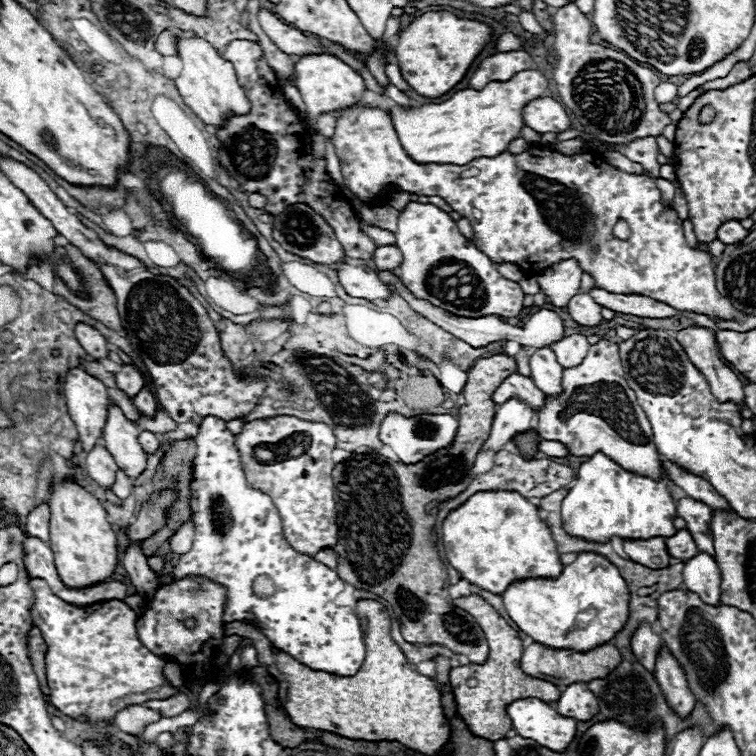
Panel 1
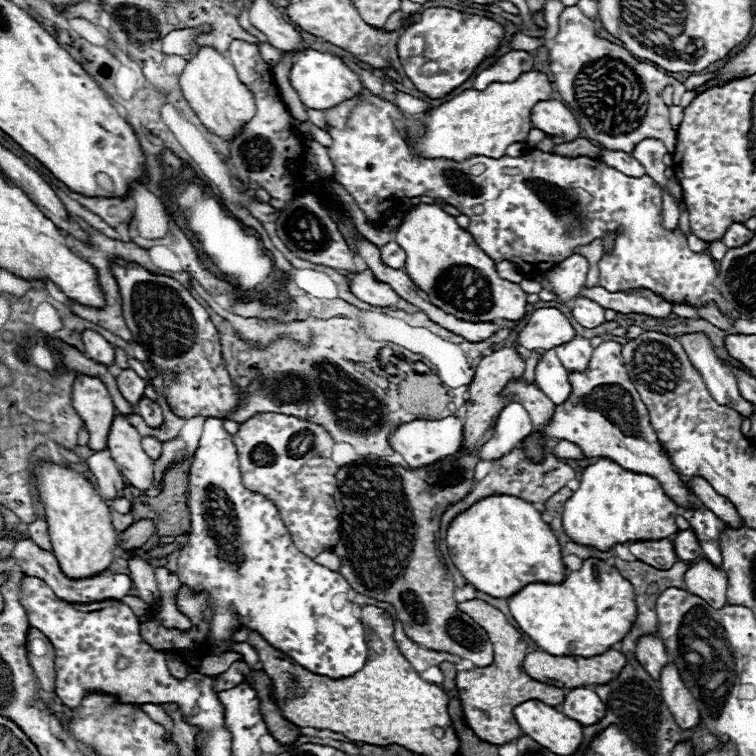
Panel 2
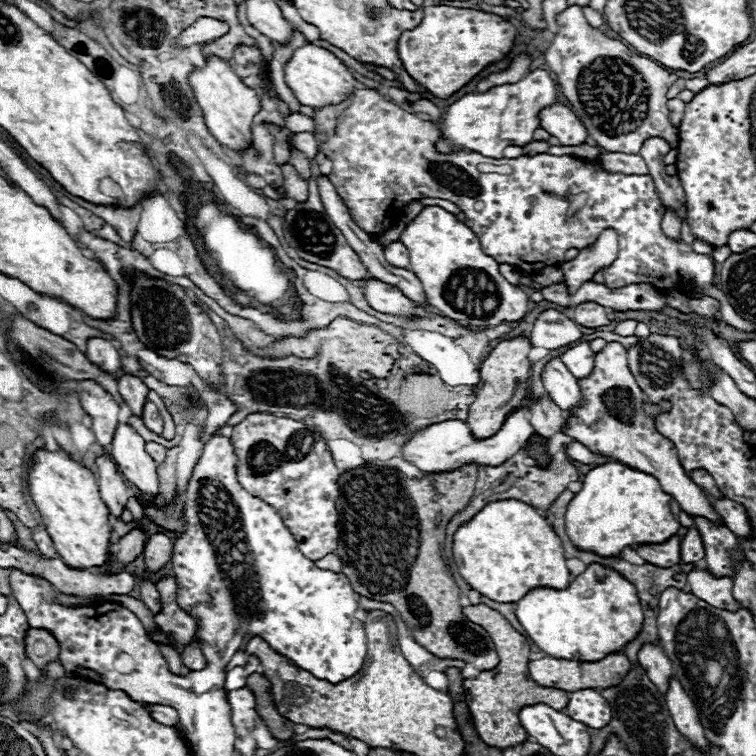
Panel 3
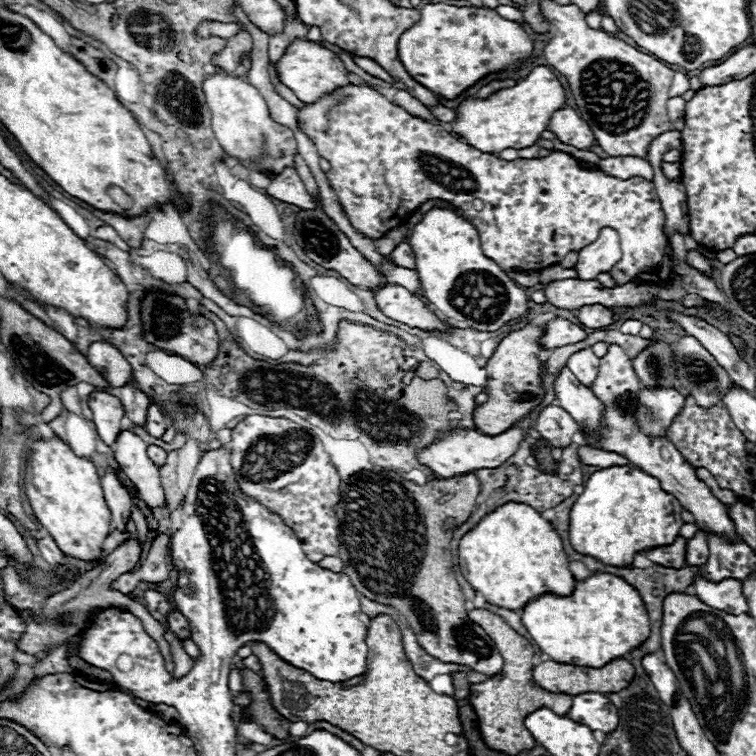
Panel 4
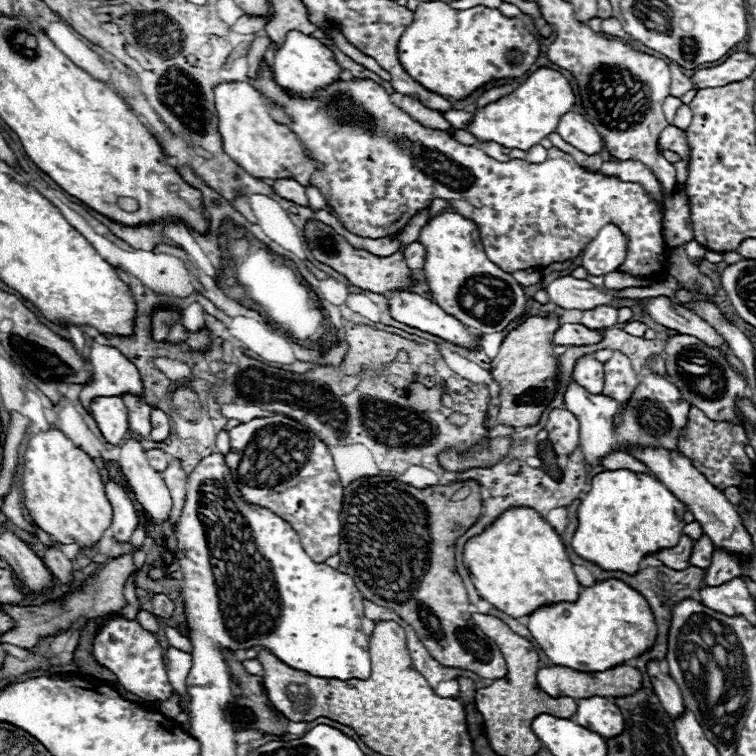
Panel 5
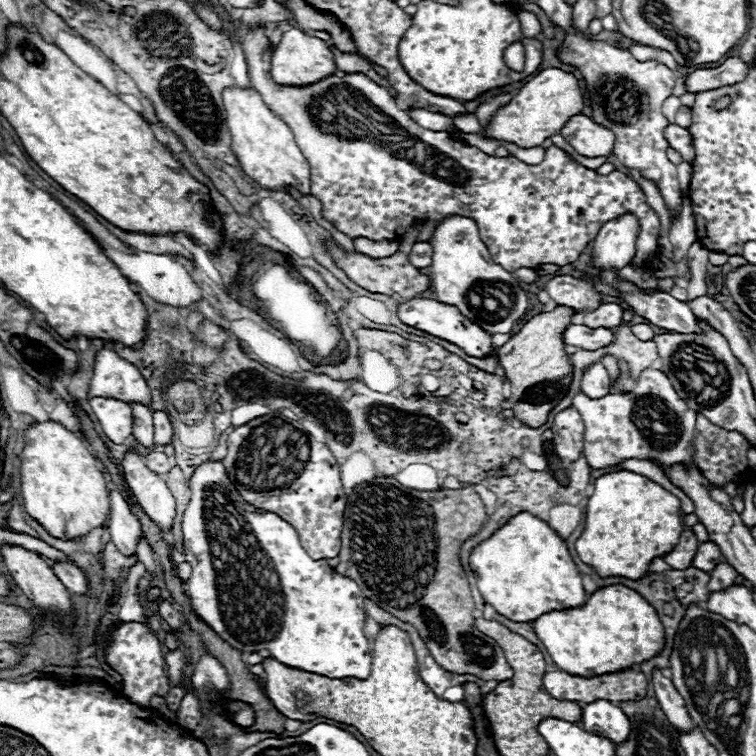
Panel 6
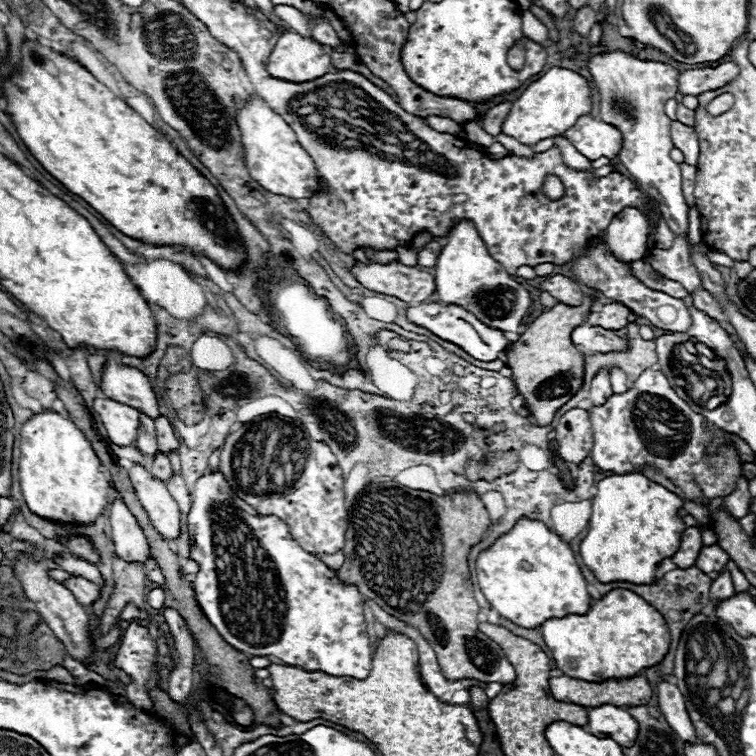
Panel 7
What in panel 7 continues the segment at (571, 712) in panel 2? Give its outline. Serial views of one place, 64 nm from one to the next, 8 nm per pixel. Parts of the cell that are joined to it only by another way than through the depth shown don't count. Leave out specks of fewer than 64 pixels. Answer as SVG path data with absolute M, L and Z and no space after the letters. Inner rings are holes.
M600 704L588 708L586 730L592 730L596 736L604 734L604 738L616 738L620 746L628 748L636 740L638 724L624 708L614 704Z

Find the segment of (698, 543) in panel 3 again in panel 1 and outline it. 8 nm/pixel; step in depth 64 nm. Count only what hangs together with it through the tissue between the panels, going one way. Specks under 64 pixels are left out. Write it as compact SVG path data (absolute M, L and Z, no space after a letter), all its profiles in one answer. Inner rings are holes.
M678 530L672 538L664 538L664 544L668 554L678 560L686 560L686 558L692 558L692 554L698 554L696 542L688 530Z

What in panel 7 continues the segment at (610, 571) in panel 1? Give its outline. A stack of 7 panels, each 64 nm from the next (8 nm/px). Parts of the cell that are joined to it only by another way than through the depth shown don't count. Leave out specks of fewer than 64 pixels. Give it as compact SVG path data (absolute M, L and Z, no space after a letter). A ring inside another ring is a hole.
M614 588L600 600L594 600L586 614L546 620L540 624L540 632L556 668L570 678L588 682L636 676L642 668L658 664L670 646L670 630L662 614L644 598L624 588Z

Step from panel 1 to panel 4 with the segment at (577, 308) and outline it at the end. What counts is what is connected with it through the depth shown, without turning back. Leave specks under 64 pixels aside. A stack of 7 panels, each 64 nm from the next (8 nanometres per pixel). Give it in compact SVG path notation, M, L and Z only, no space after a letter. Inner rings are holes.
M590 304L590 306L578 308L578 320L582 326L594 328L594 330L610 326L614 322L612 312L608 308L604 308L602 304Z

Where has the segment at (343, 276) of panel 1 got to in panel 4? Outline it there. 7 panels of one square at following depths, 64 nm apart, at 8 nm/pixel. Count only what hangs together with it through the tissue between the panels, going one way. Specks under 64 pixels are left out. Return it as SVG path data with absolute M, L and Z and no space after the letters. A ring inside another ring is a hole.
M382 286L374 292L374 300L378 310L382 310L386 316L404 322L408 326L416 326L422 330L434 330L434 328L446 328L446 322L442 322L438 316L434 316L424 302L418 296L412 296L402 286Z

